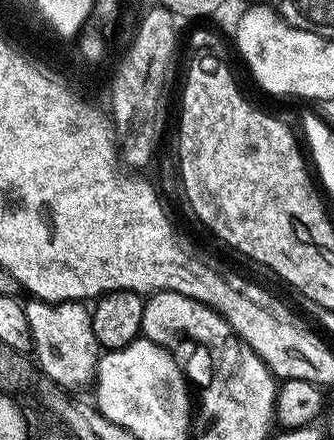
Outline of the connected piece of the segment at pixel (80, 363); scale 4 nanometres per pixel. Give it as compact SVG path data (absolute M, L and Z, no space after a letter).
M28 299L23 305L25 318L29 318L29 330L33 334L33 359L39 369L57 387L72 394L78 388L90 389L99 371L101 349L97 334L93 334L91 308L78 300L66 300L51 304L48 300Z

